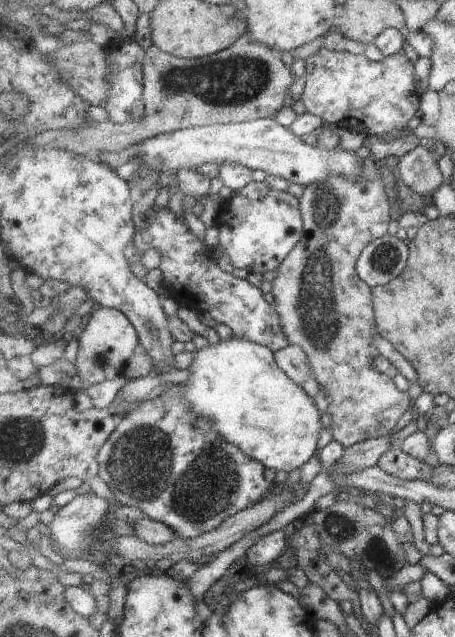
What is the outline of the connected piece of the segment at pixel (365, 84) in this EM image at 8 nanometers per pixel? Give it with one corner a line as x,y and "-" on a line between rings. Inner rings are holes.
323,47
307,59
306,82
301,100
307,113
319,116
325,122
336,124
339,128
361,128
364,135
383,136
386,142
387,133
407,128
407,124
420,112
421,96
415,84
414,61
415,56
405,49
380,62
371,62
363,55

